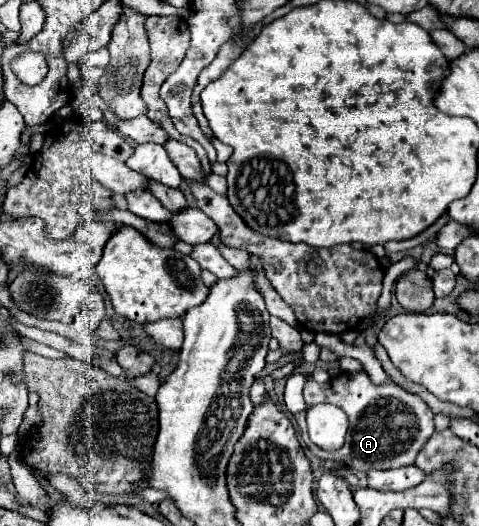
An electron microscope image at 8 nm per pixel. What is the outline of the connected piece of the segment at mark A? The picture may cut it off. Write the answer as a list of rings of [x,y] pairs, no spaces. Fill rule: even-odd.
[[[364,370],[354,372],[354,374],[342,372],[330,378],[330,382],[326,384],[314,382],[308,374],[304,376],[306,376],[306,386],[304,386],[306,406],[336,404],[348,414],[348,420],[350,420],[346,444],[336,452],[326,452],[310,442],[308,432],[306,432],[306,412],[296,414],[302,440],[322,460],[344,462],[352,470],[362,470],[362,472],[410,466],[414,464],[414,456],[418,456],[418,452],[422,450],[422,446],[434,432],[434,416],[428,404],[420,396],[402,390],[394,382],[376,386]]]

